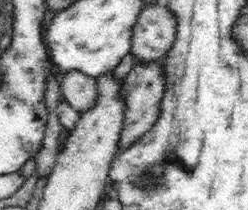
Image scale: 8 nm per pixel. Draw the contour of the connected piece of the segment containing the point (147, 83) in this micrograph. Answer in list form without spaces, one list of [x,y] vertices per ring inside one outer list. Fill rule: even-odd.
[[[146,64],[146,66],[134,66],[128,76],[122,80],[125,96],[125,121],[122,124],[120,149],[123,151],[140,139],[160,116],[161,100],[165,95],[166,84],[165,70],[160,64]]]

